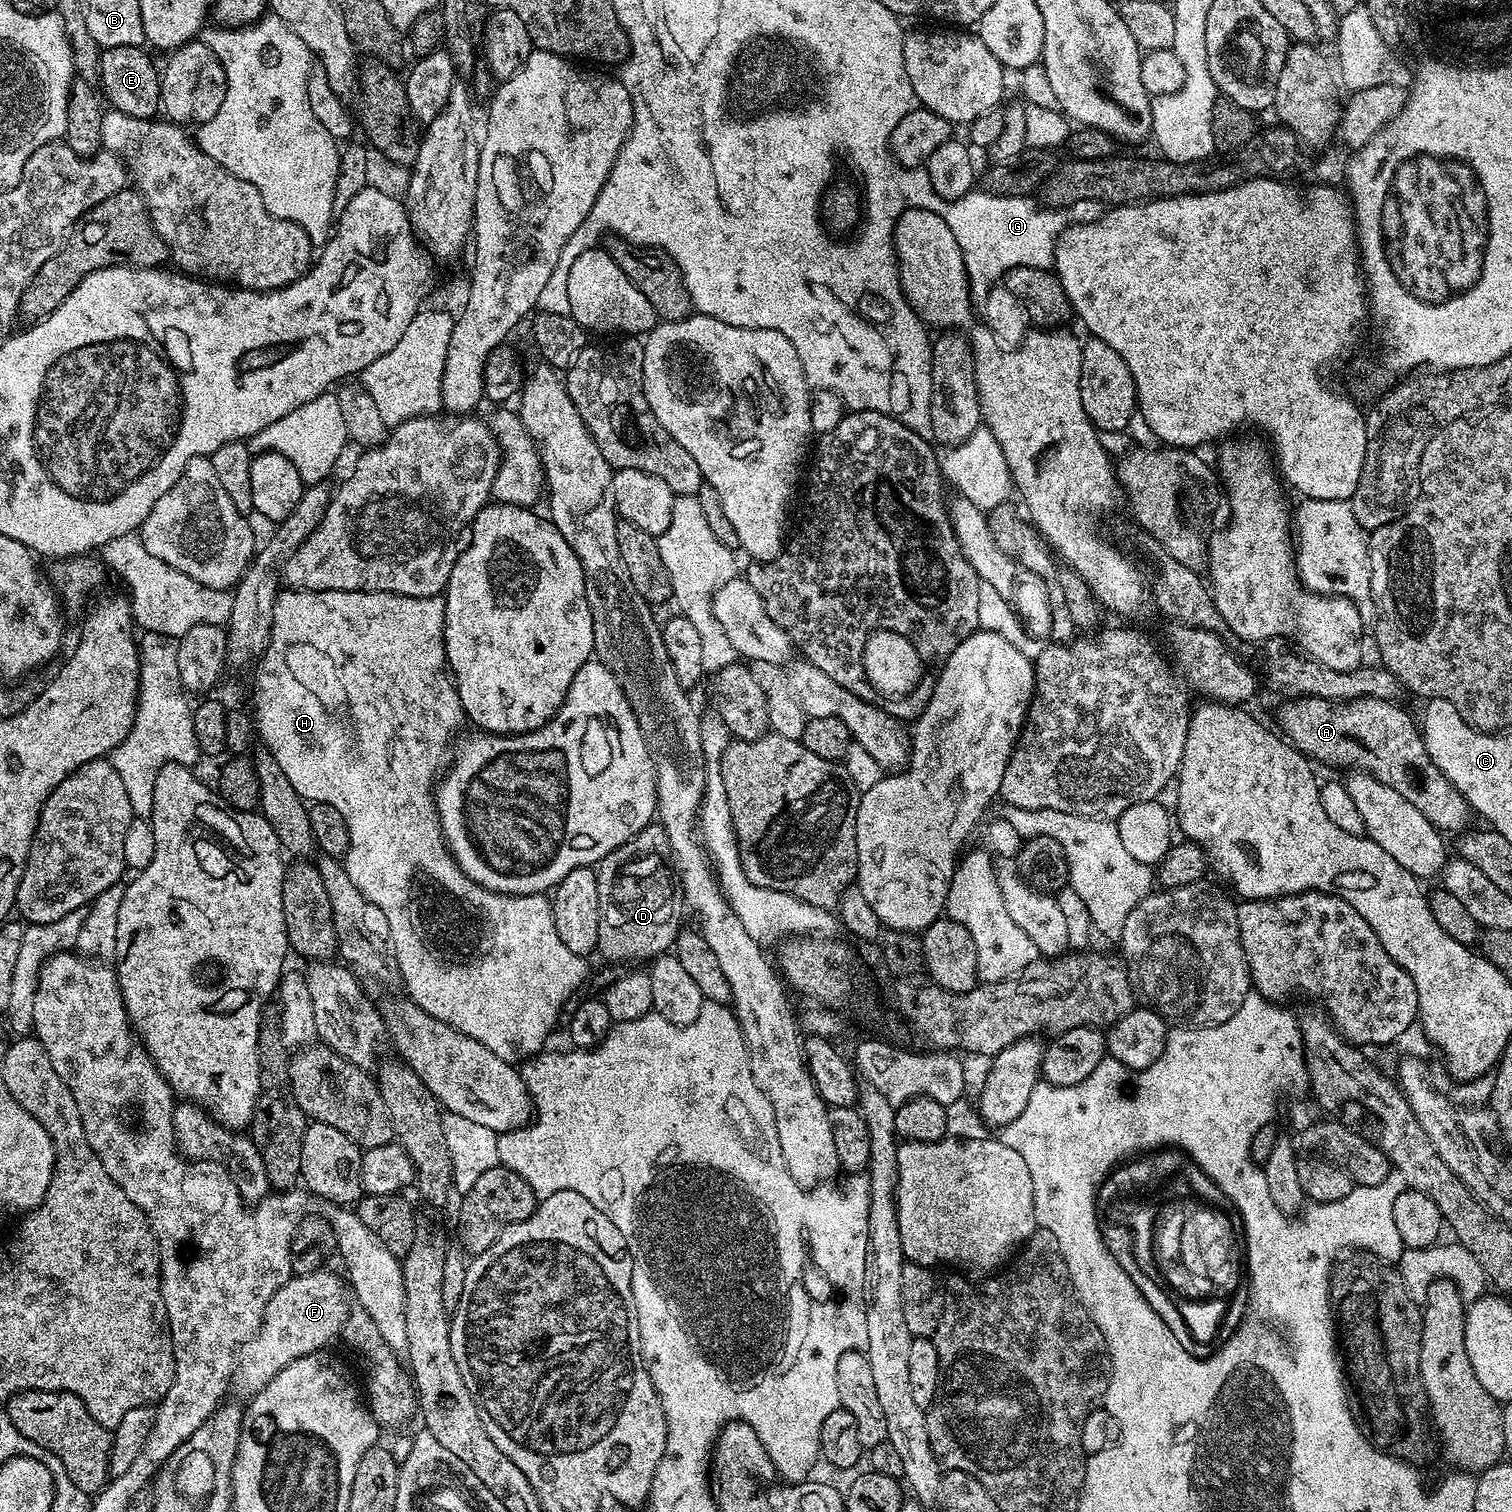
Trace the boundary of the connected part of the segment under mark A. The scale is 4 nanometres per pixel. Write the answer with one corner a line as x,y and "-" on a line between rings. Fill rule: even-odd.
1301,696
1285,699
1281,704
1284,705
1276,712
1276,720
1281,728
1279,731
1293,748
1305,756
1313,761
1321,760
1324,764
1341,764
1344,770
1368,772
1378,778
1378,782
1390,786
1390,790
1398,790
1398,794
1402,794
1402,798
1406,798
1406,802
1410,802
1414,810
1418,810
1422,818
1426,818
1426,822
1434,825
1441,834
1459,834
1469,827
1470,809
1467,802
1460,791
1440,773
1438,766
1434,766
1417,721
1415,724
1411,714
1406,709
1399,708
1399,703
1375,700
1369,696
1347,702

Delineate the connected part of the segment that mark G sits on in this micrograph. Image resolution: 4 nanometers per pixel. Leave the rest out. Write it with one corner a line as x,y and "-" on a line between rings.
973,188
957,200
940,200
934,211
950,226
964,252
970,291
978,300
983,300
1010,269
1018,266
1051,269
1057,240
1066,227
1065,215
1059,209
1040,205
1029,197
992,195
980,188

